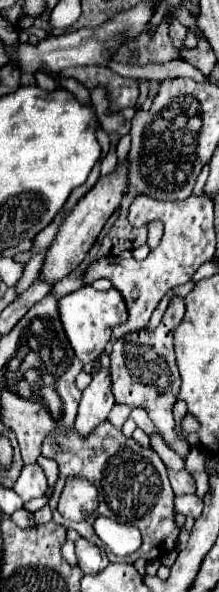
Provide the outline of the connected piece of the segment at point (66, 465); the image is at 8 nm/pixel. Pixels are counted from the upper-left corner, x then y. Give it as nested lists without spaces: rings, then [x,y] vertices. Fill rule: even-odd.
[[[104,421],[88,437],[80,437],[76,431],[50,433],[44,440],[41,455],[56,459],[58,467],[60,467],[60,479],[58,479],[54,495],[50,499],[50,509],[54,513],[54,521],[62,523],[64,527],[76,529],[82,537],[86,537],[100,549],[104,549],[112,563],[134,563],[138,557],[144,557],[150,561],[150,559],[160,557],[166,551],[172,551],[176,547],[180,529],[172,517],[174,515],[174,503],[172,503],[174,491],[168,481],[166,465],[162,463],[162,459],[158,457],[158,453],[154,449],[144,449],[138,441],[134,441],[132,437],[124,437],[122,431],[114,429],[110,425],[110,421]],[[68,477],[82,477],[82,479],[90,481],[92,485],[96,485],[96,489],[100,491],[100,507],[96,509],[96,513],[92,513],[82,523],[64,519],[56,509],[58,497],[60,497]],[[98,515],[108,517],[116,523],[138,527],[142,533],[140,549],[128,557],[116,557],[112,551],[108,551],[108,547],[102,543],[102,539],[94,531],[94,521]]]

